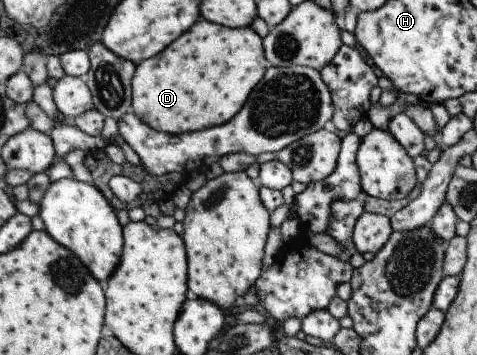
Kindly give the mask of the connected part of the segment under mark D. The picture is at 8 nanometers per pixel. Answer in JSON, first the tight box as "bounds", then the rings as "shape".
{"bounds":[130,19,270,135],"shape":[[[199,19],[179,39],[165,47],[159,57],[144,59],[130,79],[131,113],[152,130],[171,135],[194,132],[226,124],[247,101],[251,89],[270,66],[262,50],[262,39],[250,28],[228,28]]]}

